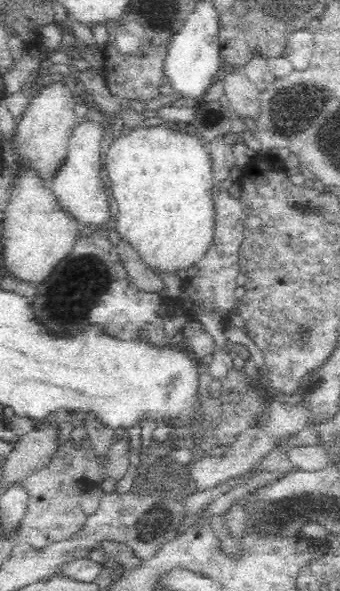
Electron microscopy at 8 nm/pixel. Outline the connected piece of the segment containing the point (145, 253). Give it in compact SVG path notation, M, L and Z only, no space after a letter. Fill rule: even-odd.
M169 123L149 128L134 127L128 134L105 144L106 174L118 205L115 233L130 240L142 260L156 272L169 273L188 268L208 250L213 239L216 224L213 161L207 145L198 135L189 125Z

